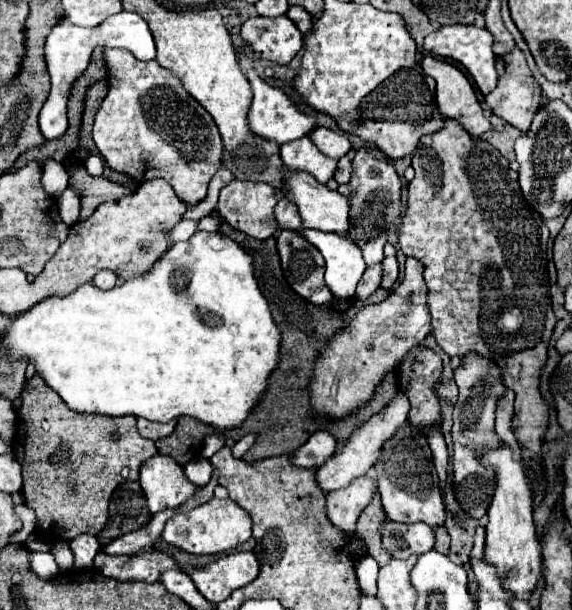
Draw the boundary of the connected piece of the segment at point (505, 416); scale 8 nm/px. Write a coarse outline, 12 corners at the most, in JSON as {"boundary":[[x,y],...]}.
{"boundary":[[514,391],[496,403],[496,433],[520,459],[520,443],[510,425],[514,417]]}

